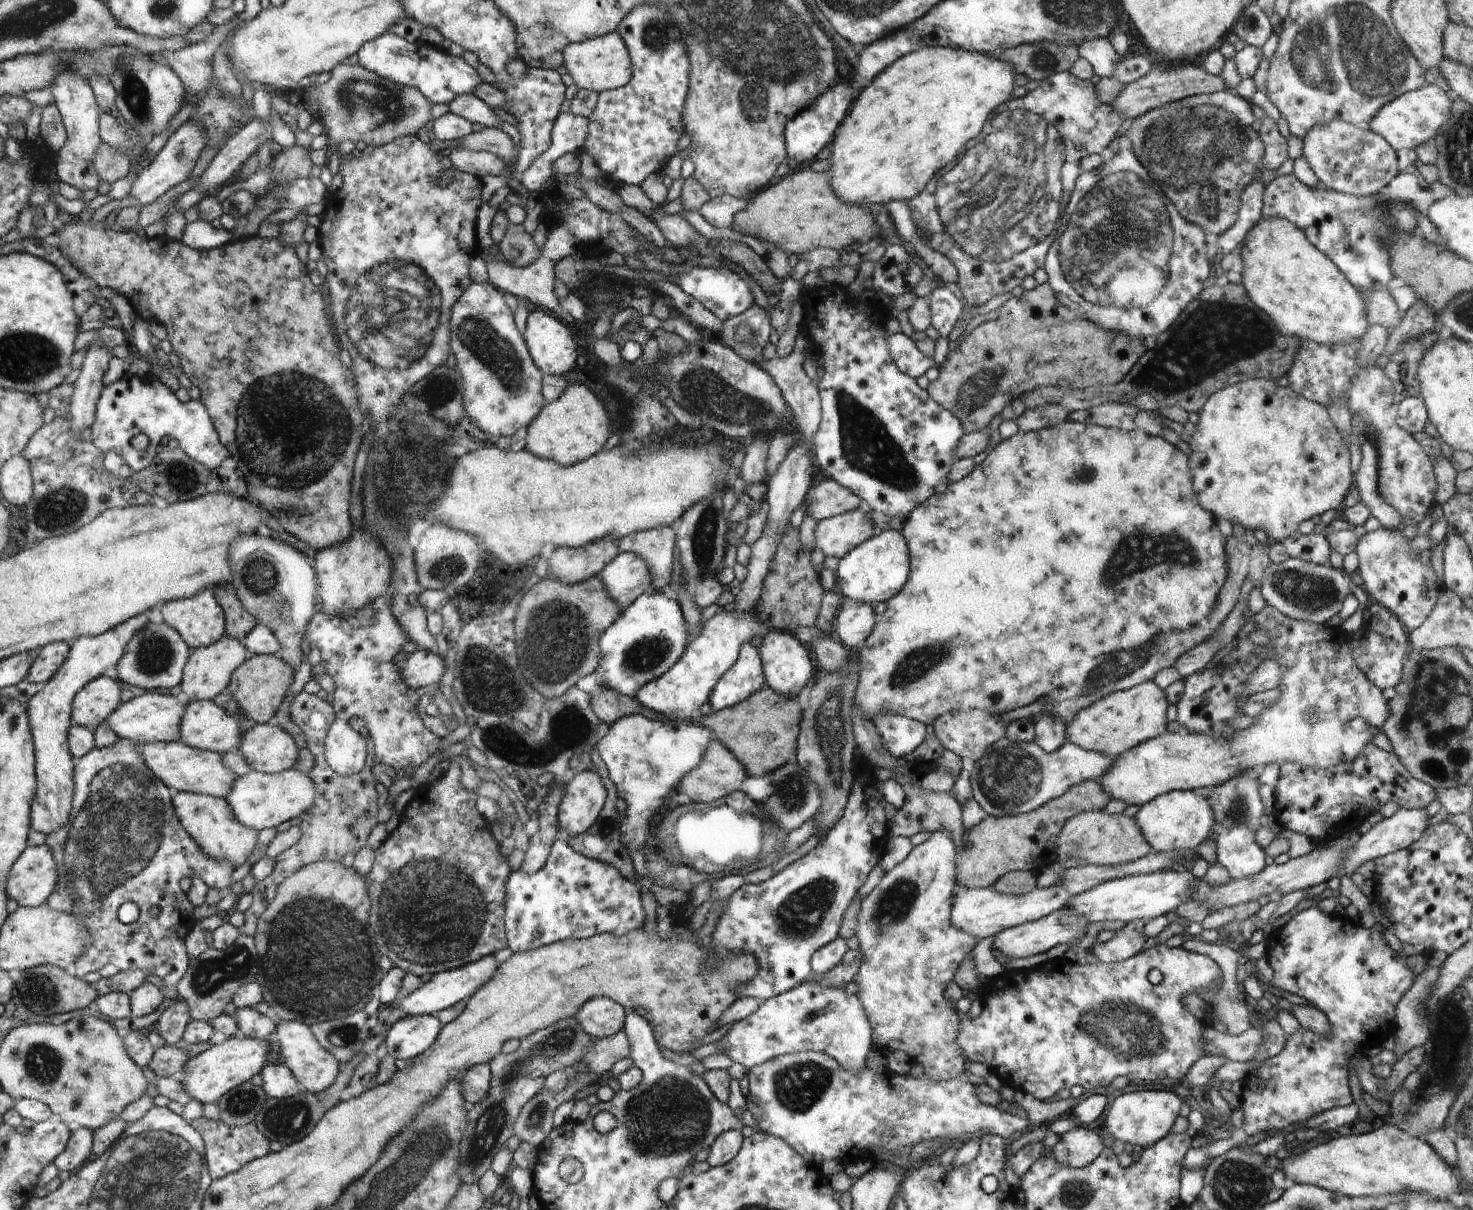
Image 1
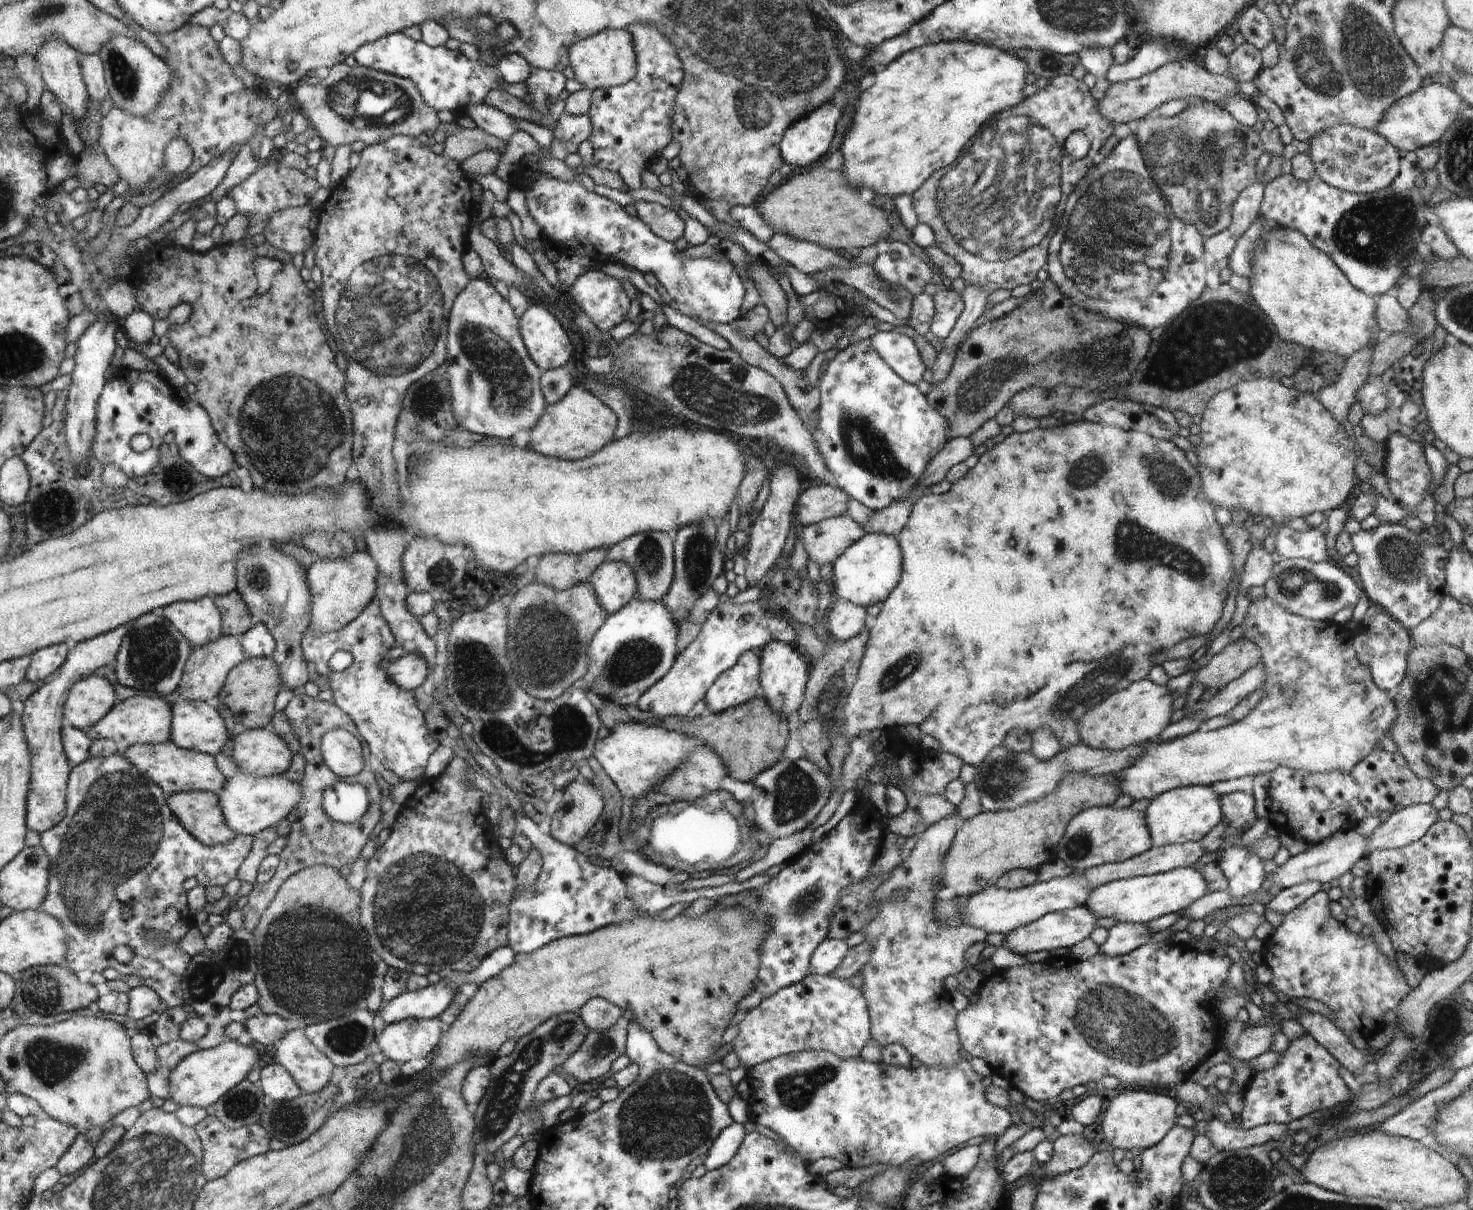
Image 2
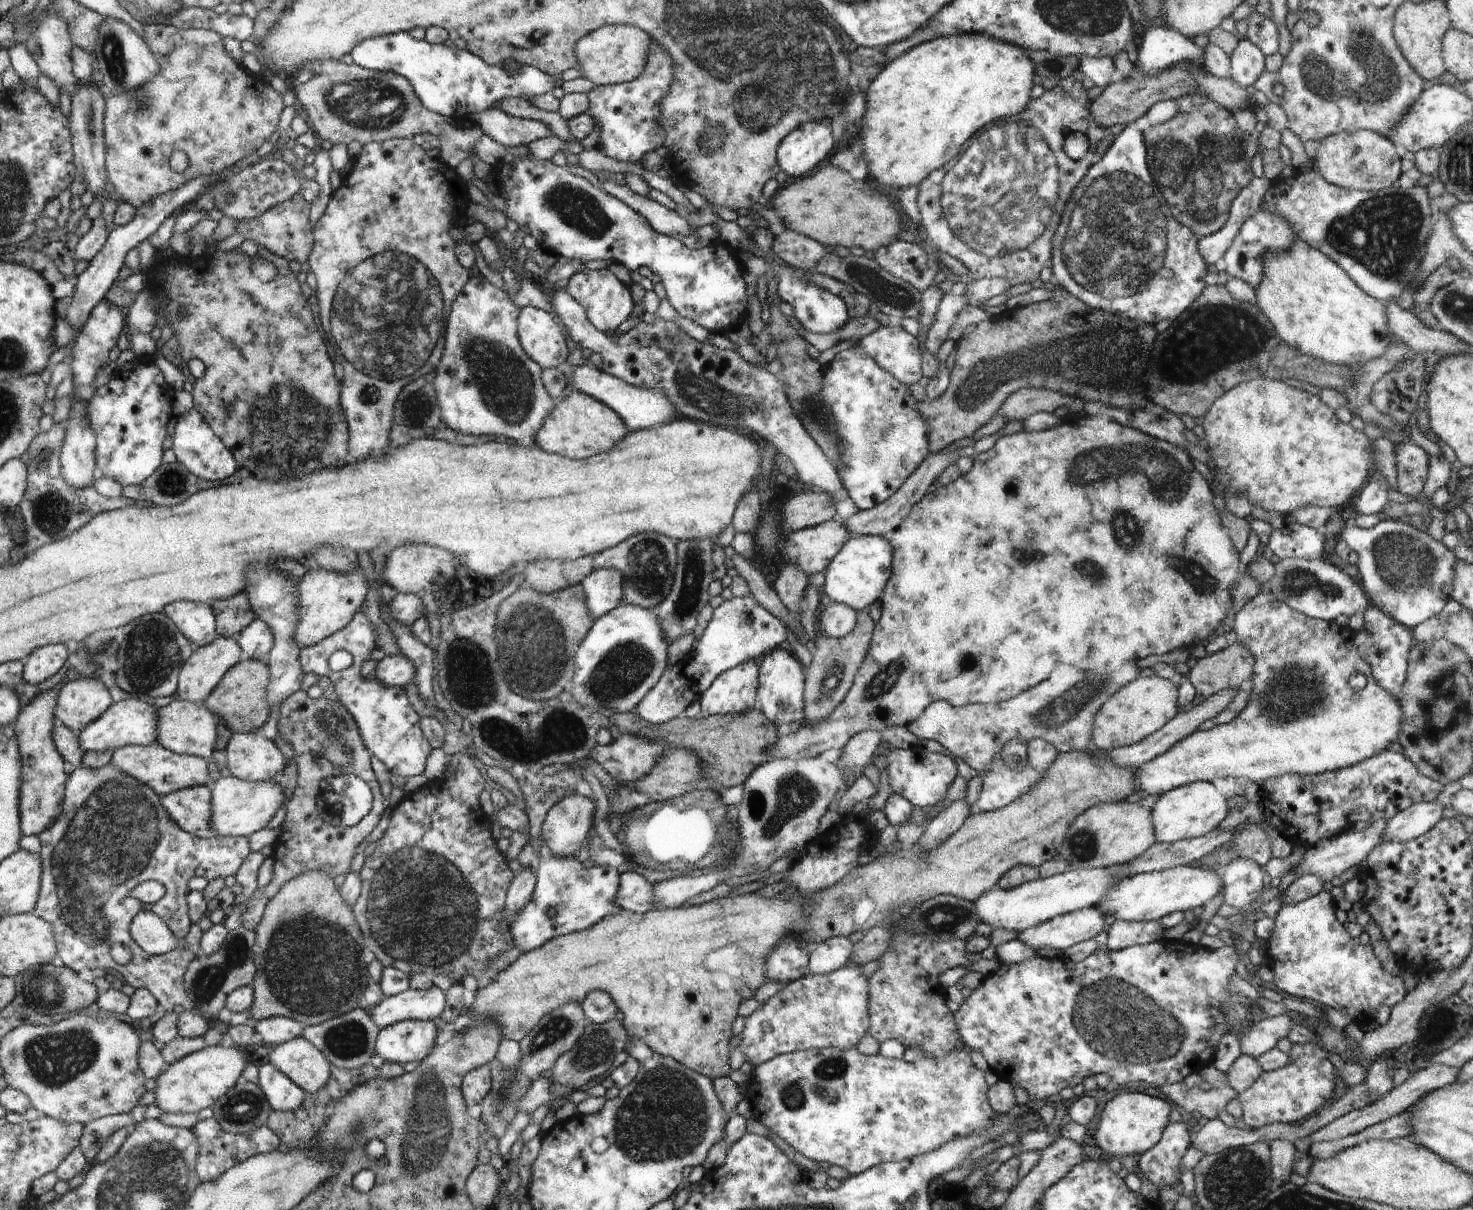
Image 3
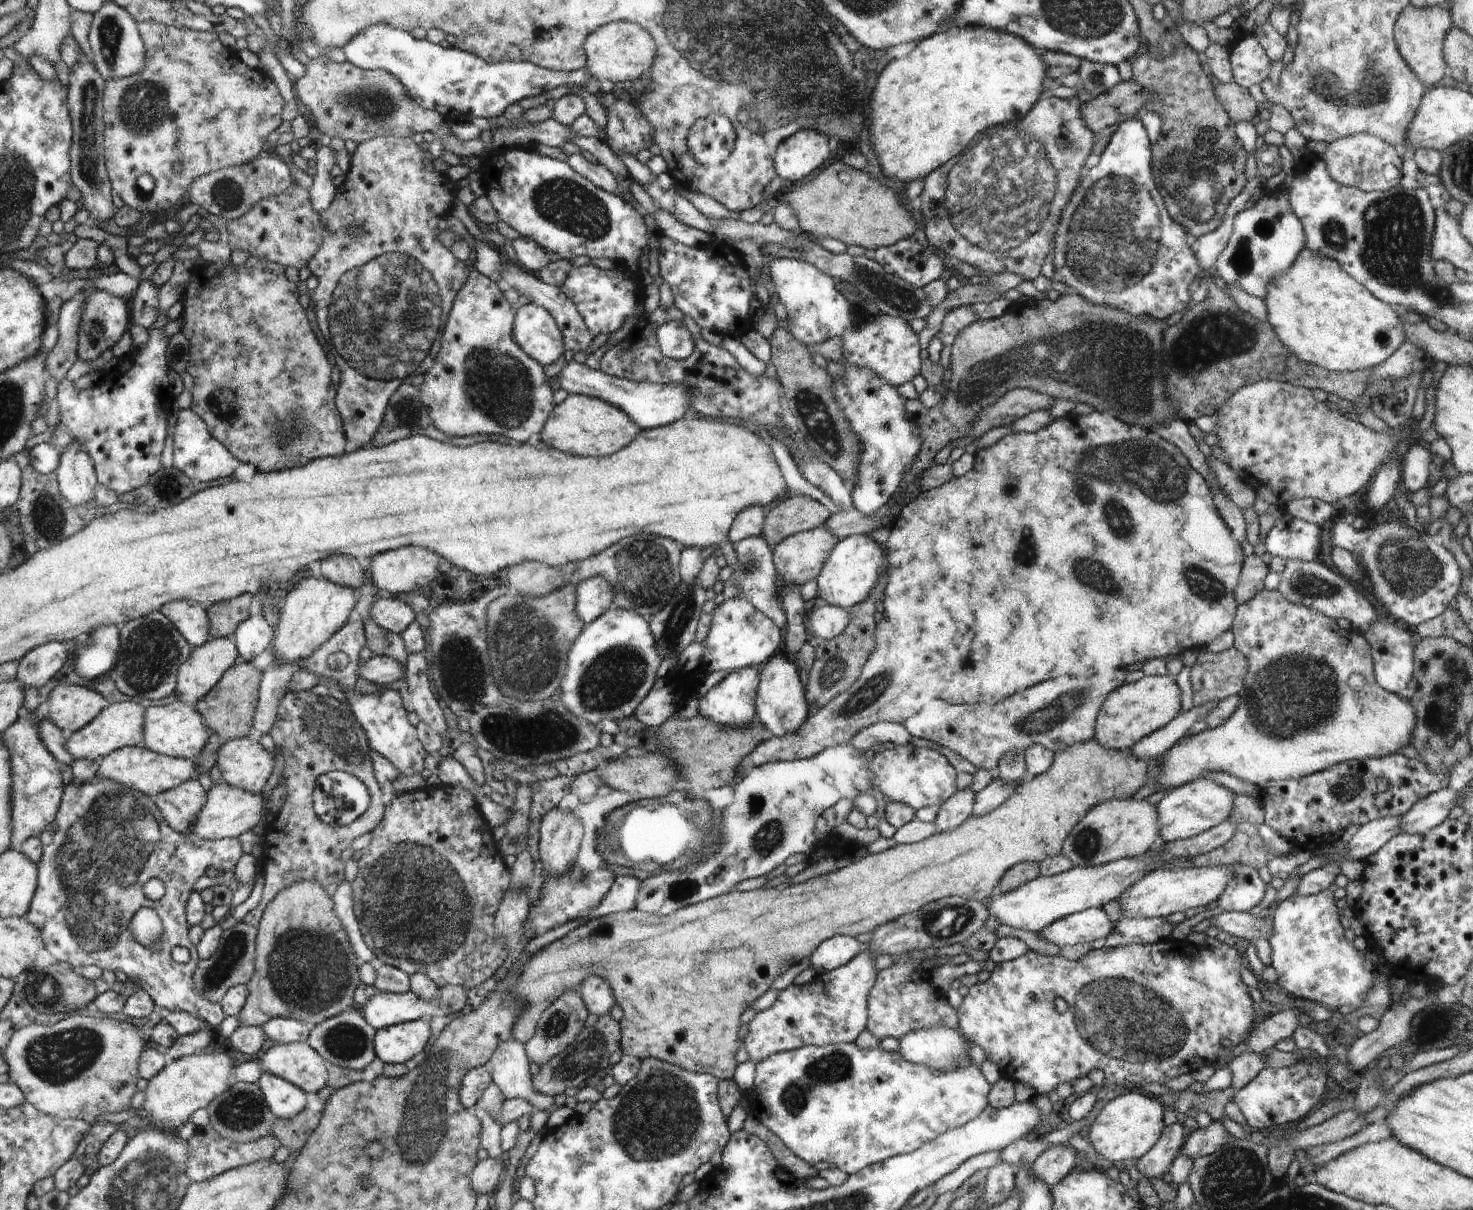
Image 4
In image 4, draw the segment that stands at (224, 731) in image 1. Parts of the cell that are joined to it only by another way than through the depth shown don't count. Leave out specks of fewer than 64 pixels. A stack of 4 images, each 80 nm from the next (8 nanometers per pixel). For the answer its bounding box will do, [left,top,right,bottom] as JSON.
[143,701,212,760]

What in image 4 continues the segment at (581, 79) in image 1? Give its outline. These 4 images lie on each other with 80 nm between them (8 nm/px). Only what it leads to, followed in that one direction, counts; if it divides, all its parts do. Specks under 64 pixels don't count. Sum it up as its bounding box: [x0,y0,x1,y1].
[585,21,658,85]

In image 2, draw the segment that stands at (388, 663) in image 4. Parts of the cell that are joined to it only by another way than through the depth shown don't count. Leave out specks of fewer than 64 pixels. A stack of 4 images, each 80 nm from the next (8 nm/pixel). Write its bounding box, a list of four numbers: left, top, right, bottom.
[384,654,432,692]

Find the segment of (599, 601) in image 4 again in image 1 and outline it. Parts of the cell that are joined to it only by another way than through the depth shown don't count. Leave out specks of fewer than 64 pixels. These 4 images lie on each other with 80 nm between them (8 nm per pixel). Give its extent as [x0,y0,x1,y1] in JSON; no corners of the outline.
[598,553,652,611]

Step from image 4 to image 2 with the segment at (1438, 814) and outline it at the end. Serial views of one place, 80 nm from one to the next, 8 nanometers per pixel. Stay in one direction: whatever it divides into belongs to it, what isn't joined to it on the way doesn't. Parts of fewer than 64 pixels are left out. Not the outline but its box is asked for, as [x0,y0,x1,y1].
[1368,804,1438,856]

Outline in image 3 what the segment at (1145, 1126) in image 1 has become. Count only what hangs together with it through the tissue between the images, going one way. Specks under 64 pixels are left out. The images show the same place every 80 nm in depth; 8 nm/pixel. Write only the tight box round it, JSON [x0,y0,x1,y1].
[1094,1087,1171,1158]

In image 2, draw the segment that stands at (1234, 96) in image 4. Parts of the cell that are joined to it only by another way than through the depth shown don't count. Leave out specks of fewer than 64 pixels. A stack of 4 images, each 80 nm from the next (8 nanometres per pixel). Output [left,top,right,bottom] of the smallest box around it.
[1096,58,1239,125]

